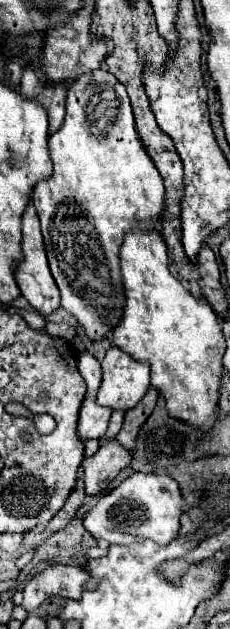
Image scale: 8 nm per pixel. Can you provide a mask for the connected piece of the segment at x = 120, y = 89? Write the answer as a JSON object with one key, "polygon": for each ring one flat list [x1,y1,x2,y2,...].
{"polygon":[[98,67,94,71,86,71,82,73,76,81,72,81,72,85,68,87,68,101,66,101,66,117,62,127,52,133,48,137,48,145,50,145,50,153,52,153,52,163,54,163,54,171,50,177,46,177,44,181,38,181,34,191,32,191,32,201,36,207,36,213,40,217,42,223,42,237,44,237,44,245,46,245,46,255,48,255,48,263,50,263,50,271,52,277,60,289,60,305,72,313,78,323,86,329,86,335,90,339,102,339,106,337,116,321,120,319,120,309,124,309,124,293,120,289,120,267,118,267,118,249,120,249,120,241,122,235,132,229,132,227,158,227,160,221,160,209,164,209,164,185,162,185,162,177,160,173,154,169,150,157,146,155,142,141,138,139,138,133,134,129,134,115,132,115,132,107,130,107,130,99,128,93,124,89,124,85,120,85,120,81,116,81,116,77,108,71,108,67]]}

